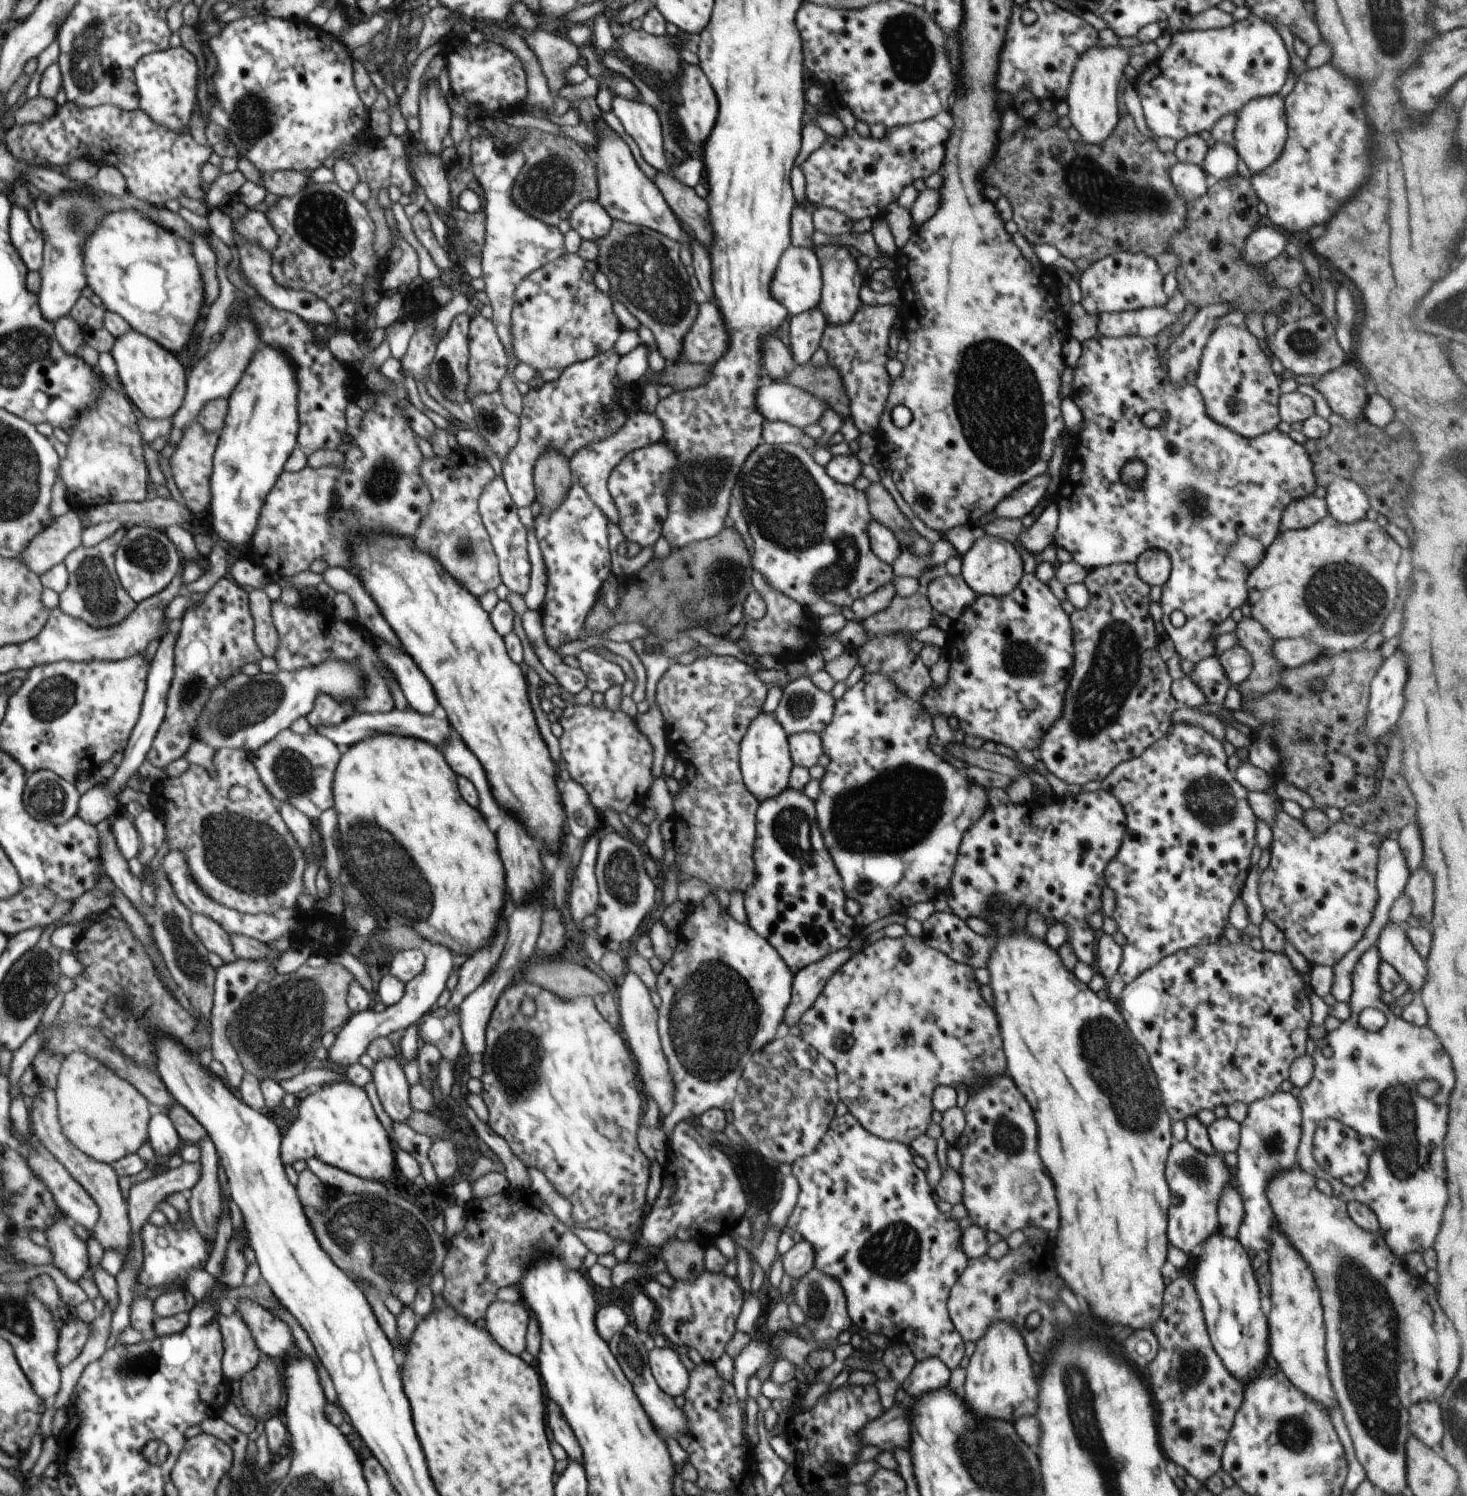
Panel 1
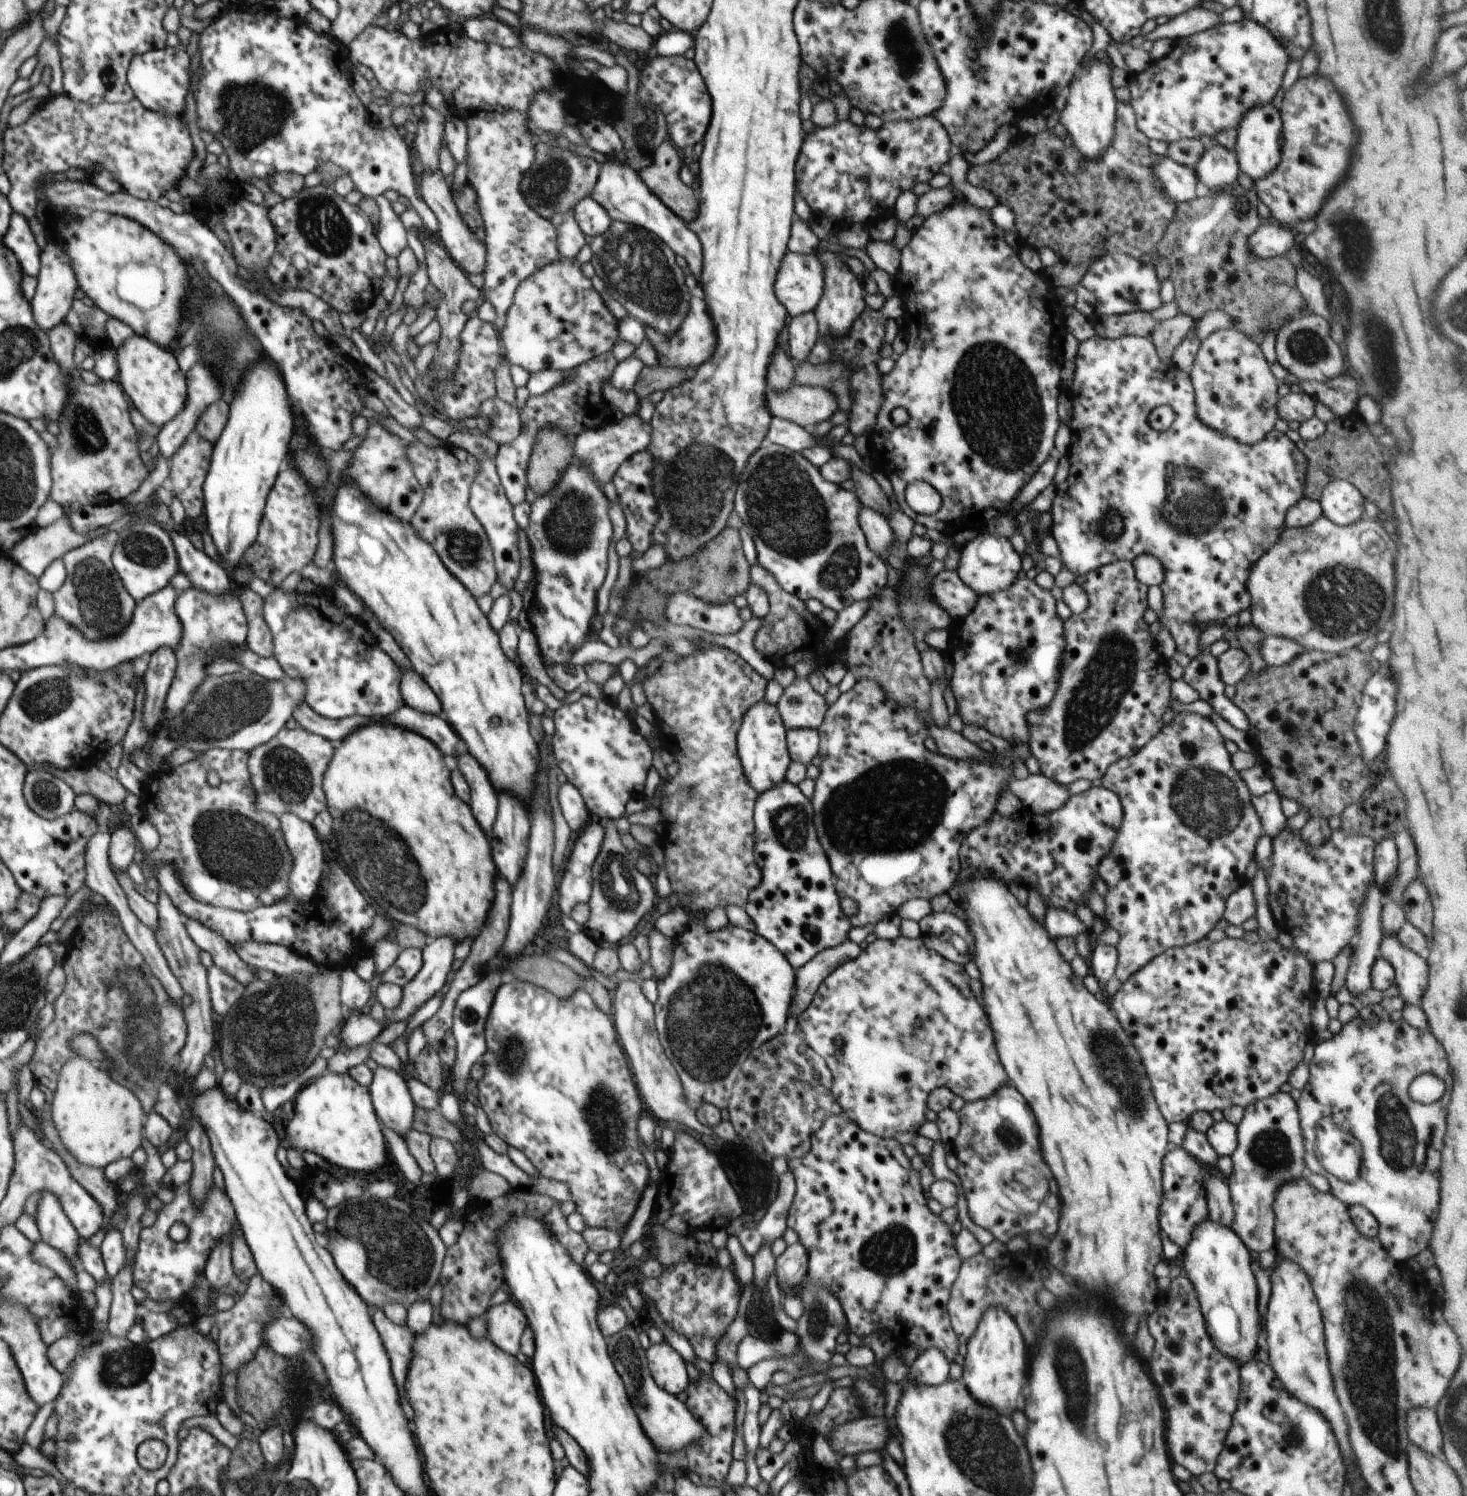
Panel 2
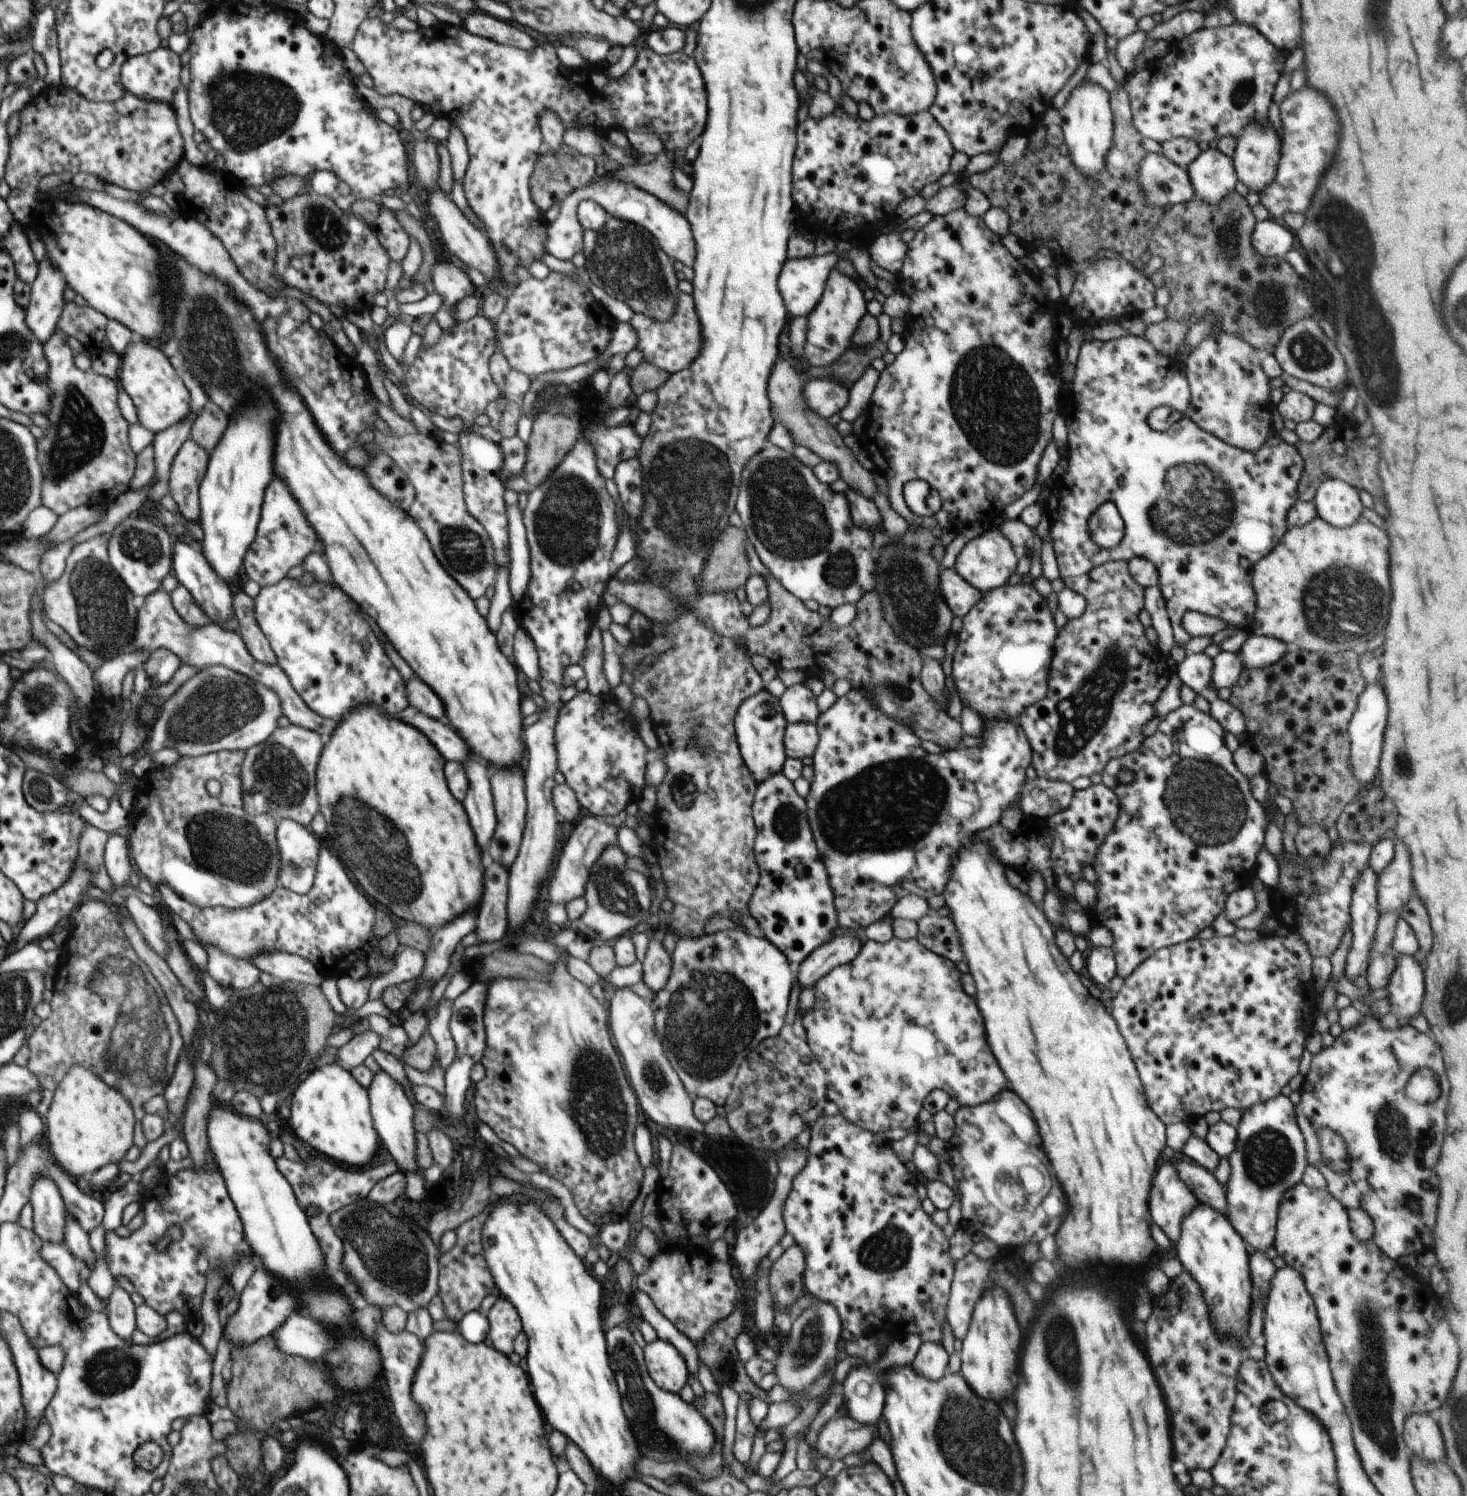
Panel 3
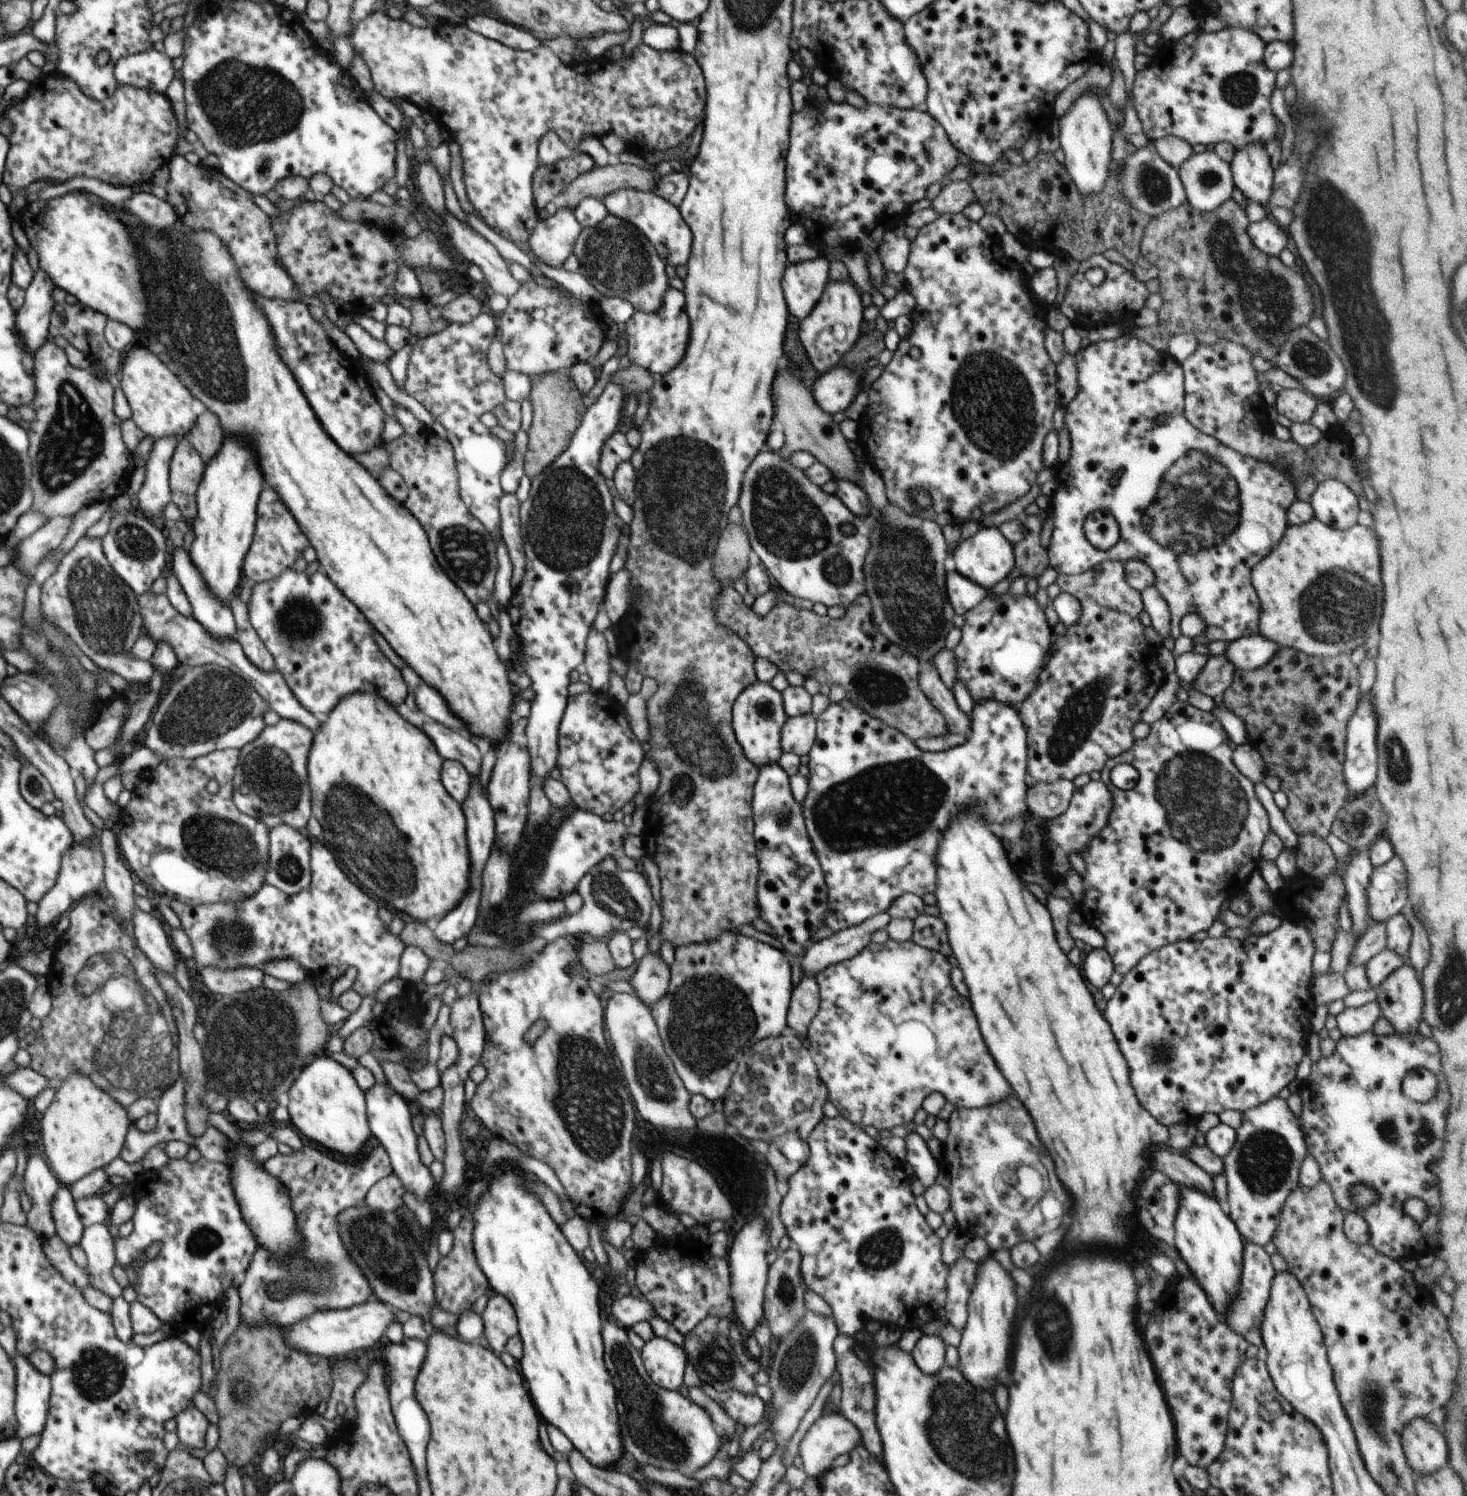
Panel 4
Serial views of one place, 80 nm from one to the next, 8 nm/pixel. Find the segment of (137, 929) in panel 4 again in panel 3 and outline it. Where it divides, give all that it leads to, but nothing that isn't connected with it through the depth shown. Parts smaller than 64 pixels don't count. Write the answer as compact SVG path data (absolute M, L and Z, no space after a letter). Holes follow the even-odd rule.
M135 894L125 900L125 907L128 909L133 921L138 925L140 932L147 940L149 947L162 958L167 959L167 942L165 939L165 928L156 906L145 904Z

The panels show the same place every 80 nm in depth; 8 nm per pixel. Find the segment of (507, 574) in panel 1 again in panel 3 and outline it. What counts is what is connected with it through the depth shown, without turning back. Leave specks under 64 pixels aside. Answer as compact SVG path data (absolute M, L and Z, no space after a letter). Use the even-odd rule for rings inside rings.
M475 433L459 436L458 448L461 450L463 461L464 500L468 512L486 529L494 547L494 556L498 570L508 567L510 562L509 520L504 500L504 484L499 472L503 465L503 454L499 443L494 443Z

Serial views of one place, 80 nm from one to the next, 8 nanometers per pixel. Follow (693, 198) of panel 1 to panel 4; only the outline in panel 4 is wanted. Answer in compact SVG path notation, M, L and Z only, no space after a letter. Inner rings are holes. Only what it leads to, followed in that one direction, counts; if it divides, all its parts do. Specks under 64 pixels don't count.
M613 160L605 167L595 166L589 173L584 173L572 181L563 193L566 207L573 210L583 198L594 197L601 200L609 192L623 188L653 192L661 177L651 168Z

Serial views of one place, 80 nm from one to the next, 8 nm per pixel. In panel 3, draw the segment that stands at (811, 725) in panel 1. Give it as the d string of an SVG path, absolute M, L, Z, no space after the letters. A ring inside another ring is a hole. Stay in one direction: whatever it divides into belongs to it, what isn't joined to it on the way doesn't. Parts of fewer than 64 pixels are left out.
M805 682L786 687L779 698L784 718L790 724L812 723L816 725L822 714L816 705L816 698L817 696L806 687Z

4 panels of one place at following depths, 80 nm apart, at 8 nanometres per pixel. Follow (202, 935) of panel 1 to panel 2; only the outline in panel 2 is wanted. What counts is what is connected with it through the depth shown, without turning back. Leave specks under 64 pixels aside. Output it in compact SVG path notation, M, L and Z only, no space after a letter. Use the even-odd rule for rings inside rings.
M196 919L186 920L186 928L191 939L212 955L214 965L230 973L239 983L249 985L256 979L254 968L248 966L235 948L218 932Z

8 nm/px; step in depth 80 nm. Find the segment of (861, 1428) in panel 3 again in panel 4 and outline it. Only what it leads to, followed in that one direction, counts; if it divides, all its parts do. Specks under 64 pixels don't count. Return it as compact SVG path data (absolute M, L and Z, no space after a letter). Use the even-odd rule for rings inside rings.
M840 1412L820 1417L801 1440L798 1454L810 1477L823 1475L836 1456L862 1446L861 1432Z

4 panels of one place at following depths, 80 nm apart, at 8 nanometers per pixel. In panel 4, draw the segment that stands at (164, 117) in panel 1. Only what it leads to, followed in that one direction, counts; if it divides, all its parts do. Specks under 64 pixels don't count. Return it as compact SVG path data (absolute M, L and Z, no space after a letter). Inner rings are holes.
M154 48L144 52L130 52L128 57L118 59L114 65L114 73L120 85L130 85L137 89L146 89L160 94L166 92L168 84L174 78L174 68L172 68L170 56L164 52L158 52Z

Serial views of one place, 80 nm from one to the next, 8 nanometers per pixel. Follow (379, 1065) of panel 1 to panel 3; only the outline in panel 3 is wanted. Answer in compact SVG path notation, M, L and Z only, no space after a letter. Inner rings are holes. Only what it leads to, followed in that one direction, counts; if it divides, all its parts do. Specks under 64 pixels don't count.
M381 1069L380 1072L373 1076L373 1081L367 1091L373 1125L379 1134L379 1139L383 1140L382 1144L386 1146L388 1152L393 1156L394 1162L398 1164L400 1171L418 1171L423 1176L423 1170L420 1170L416 1162L416 1130L413 1125L415 1103L409 1090Z

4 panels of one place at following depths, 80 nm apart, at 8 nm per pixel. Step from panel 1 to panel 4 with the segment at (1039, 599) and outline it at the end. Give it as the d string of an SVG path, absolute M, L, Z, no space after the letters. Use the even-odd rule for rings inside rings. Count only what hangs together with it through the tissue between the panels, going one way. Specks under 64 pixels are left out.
M990 591L988 596L966 612L964 617L961 639L953 650L957 680L968 688L974 704L996 701L1018 708L1039 685L1040 673L1048 661L1054 642L1053 628L1044 615L1044 609L1035 599L1035 595L1027 592L1016 596L1008 591L1001 595Z

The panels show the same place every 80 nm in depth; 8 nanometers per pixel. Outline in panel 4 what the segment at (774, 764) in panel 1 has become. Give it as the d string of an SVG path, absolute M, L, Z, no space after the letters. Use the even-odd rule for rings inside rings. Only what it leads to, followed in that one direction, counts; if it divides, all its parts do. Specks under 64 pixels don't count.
M756 681L745 687L733 704L733 719L731 720L736 738L746 755L746 758L757 768L777 763L782 756L781 728L787 719L783 707L781 693L769 683Z

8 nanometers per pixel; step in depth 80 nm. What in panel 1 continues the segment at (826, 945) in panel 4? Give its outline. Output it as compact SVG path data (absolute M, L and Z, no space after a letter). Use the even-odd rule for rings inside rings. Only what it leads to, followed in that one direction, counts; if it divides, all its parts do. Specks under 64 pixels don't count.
M842 949L825 956L817 963L805 966L793 978L791 1001L784 1011L783 1022L789 1027L799 1024L802 1015L821 995L828 979L852 956L850 949Z

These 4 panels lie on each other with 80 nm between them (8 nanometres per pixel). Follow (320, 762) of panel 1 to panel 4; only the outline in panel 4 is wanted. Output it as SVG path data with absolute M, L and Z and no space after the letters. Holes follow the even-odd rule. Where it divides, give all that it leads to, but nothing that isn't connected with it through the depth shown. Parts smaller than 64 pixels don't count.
M282 719L275 726L266 725L254 742L240 749L241 758L233 779L233 801L244 814L264 821L270 829L289 824L305 832L313 815L307 764L314 735L300 723Z

